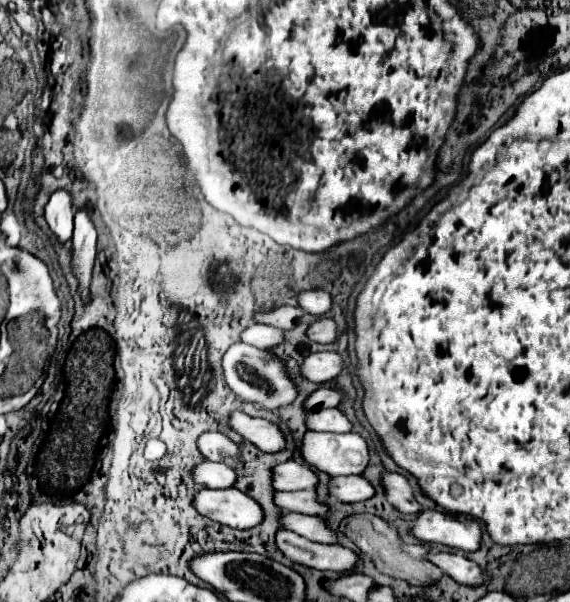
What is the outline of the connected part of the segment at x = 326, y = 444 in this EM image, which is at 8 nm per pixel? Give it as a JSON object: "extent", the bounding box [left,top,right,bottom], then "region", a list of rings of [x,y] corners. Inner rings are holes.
{"extent":[303,432,369,476],"region":[[[307,432],[303,438],[303,458],[329,476],[363,474],[369,464],[369,446],[361,434]]]}

